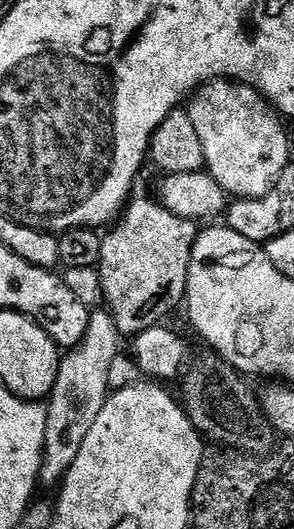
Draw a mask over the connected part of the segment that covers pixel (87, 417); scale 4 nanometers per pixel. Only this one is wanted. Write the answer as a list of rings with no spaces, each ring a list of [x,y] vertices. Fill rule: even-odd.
[[[93,312],[90,327],[86,327],[86,335],[82,343],[78,343],[61,356],[54,391],[46,401],[48,414],[46,415],[44,462],[40,468],[41,486],[56,487],[63,481],[74,459],[78,459],[78,451],[82,451],[82,443],[86,440],[90,427],[94,427],[98,414],[102,412],[102,407],[108,402],[110,396],[107,375],[110,363],[122,353],[122,347],[120,347],[122,335],[111,313],[99,312]]]

